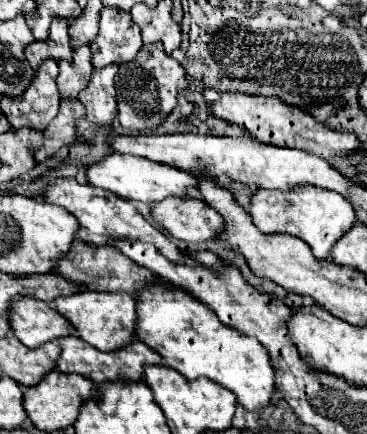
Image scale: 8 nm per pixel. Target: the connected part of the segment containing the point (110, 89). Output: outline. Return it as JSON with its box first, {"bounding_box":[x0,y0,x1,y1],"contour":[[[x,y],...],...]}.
{"bounding_box":[76,65,118,145],"contour":[[[118,65],[94,69],[88,87],[78,95],[78,99],[86,107],[86,117],[76,123],[76,131],[88,145],[94,143],[96,129],[112,125],[116,119],[116,89],[114,89],[116,73]]]}

